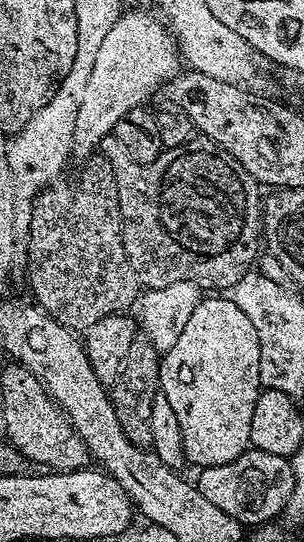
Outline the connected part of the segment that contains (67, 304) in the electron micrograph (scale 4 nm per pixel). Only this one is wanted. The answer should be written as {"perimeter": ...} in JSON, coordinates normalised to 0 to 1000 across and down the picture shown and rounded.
{"perimeter":[[[303,288],[270,301],[260,323],[237,336],[184,332],[145,347],[102,382],[102,426],[89,432],[89,520],[115,541],[112,555],[171,587],[237,613],[283,613],[345,583],[401,579],[451,550],[451,520],[421,509],[424,493],[405,467],[391,363],[378,312],[336,288]]]}

